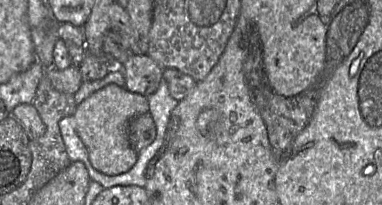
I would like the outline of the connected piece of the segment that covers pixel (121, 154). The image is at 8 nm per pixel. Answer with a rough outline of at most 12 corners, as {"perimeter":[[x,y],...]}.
{"perimeter":[[110,83],[77,105],[75,130],[99,172],[129,171],[130,121],[148,97]]}

